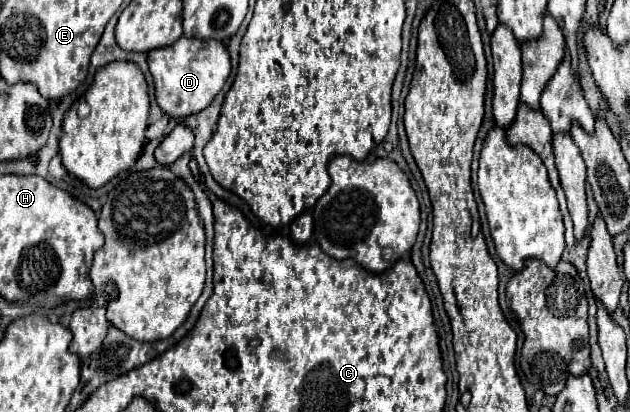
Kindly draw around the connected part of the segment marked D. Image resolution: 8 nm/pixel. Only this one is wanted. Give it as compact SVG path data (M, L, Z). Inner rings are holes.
M181 37L173 45L153 49L147 55L149 55L147 57L149 71L155 81L157 103L163 109L163 113L175 119L185 119L189 115L203 111L213 101L213 97L221 91L221 87L225 85L231 73L227 47L217 39Z

